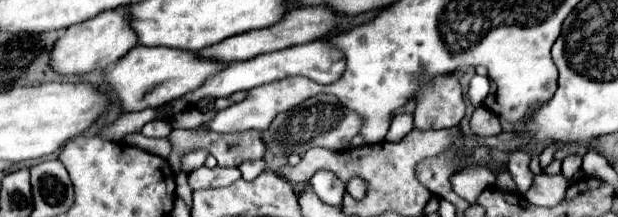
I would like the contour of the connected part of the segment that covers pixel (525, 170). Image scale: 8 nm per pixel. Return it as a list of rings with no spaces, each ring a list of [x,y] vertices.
[[[517,150],[509,156],[509,164],[507,164],[507,170],[509,174],[513,176],[515,184],[517,184],[517,190],[519,194],[525,194],[533,182],[533,174],[529,170],[529,152],[523,152],[523,150]]]

